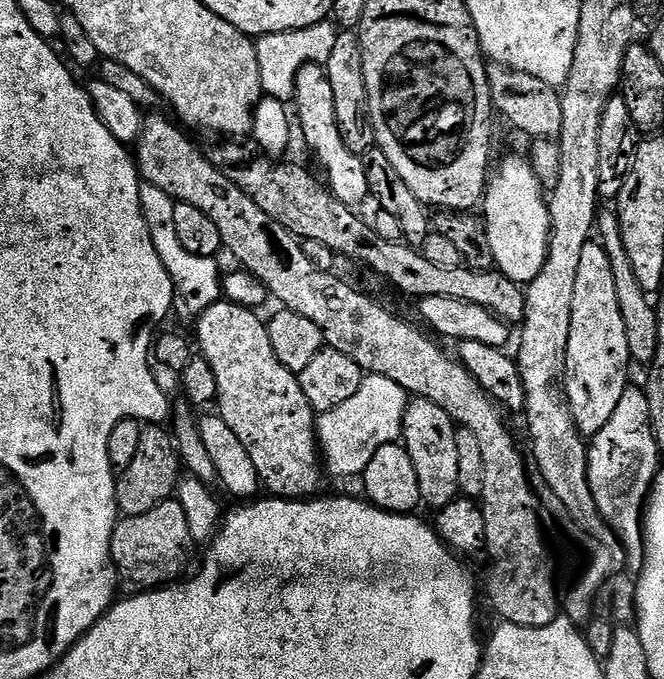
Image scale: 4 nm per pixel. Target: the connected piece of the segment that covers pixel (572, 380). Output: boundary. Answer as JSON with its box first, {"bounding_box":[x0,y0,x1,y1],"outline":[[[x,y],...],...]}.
{"bounding_box":[566,242,633,438],"outline":[[[589,242],[582,250],[580,261],[578,262],[578,275],[574,281],[574,310],[570,318],[570,346],[566,346],[566,394],[570,398],[570,414],[574,414],[574,422],[578,426],[581,436],[591,438],[598,434],[598,430],[602,430],[602,426],[606,426],[606,422],[610,422],[614,410],[618,407],[618,402],[622,398],[622,394],[630,386],[628,380],[628,368],[633,367],[632,355],[630,354],[630,346],[626,343],[626,325],[622,322],[622,309],[618,307],[618,293],[614,290],[614,273],[610,270],[610,258],[606,254],[604,245],[599,242]]]}

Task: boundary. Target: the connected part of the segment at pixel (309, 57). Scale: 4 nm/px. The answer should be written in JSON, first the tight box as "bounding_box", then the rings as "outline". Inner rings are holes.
{"bounding_box":[256,19,337,102],"outline":[[[326,19],[314,26],[259,37],[256,40],[256,53],[258,71],[262,74],[264,96],[283,102],[291,101],[296,94],[298,70],[302,70],[307,64],[327,65],[337,35],[337,25],[331,19]]]}

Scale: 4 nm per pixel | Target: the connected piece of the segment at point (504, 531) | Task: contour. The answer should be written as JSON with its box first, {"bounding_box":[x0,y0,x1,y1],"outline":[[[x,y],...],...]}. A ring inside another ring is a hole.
{"bounding_box":[134,115,562,628],"outline":[[[149,115],[144,121],[144,131],[141,132],[134,148],[134,159],[141,181],[150,186],[158,186],[158,190],[170,194],[170,198],[177,204],[203,210],[214,221],[214,226],[218,226],[218,234],[222,234],[224,248],[232,251],[233,258],[240,263],[237,265],[254,278],[258,278],[258,282],[262,282],[262,286],[268,291],[269,297],[280,303],[277,305],[281,309],[302,314],[302,318],[310,318],[310,322],[315,322],[318,330],[322,330],[327,347],[346,354],[346,358],[354,358],[354,362],[358,362],[360,369],[369,376],[381,376],[390,378],[390,382],[398,382],[398,386],[402,386],[402,390],[408,393],[409,397],[429,400],[434,402],[434,406],[442,406],[442,410],[450,414],[453,424],[470,430],[478,437],[484,463],[482,494],[478,500],[486,518],[486,552],[487,556],[489,555],[488,600],[505,624],[523,628],[550,626],[550,622],[554,622],[562,612],[558,588],[556,592],[556,564],[552,561],[552,552],[548,549],[547,538],[544,537],[546,524],[542,519],[536,489],[532,487],[532,476],[525,453],[524,456],[520,453],[511,430],[504,425],[505,417],[496,401],[485,394],[478,382],[474,382],[474,378],[461,366],[455,355],[447,356],[435,344],[437,341],[423,327],[420,329],[407,324],[402,317],[395,316],[390,309],[383,308],[378,301],[371,300],[364,292],[359,292],[354,285],[339,280],[336,272],[318,270],[318,266],[314,266],[314,262],[306,258],[303,243],[293,236],[290,230],[286,230],[286,226],[278,226],[278,222],[274,222],[274,218],[270,218],[270,214],[266,214],[266,210],[262,210],[262,206],[254,202],[254,198],[246,195],[230,177],[212,165],[211,159],[205,153],[203,156],[192,145],[191,138],[187,136],[189,133],[183,127],[169,120],[164,116]]]}

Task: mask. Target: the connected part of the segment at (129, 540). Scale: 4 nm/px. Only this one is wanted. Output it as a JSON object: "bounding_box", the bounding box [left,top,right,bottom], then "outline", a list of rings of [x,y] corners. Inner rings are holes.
{"bounding_box":[112,498,192,590],"outline":[[[174,498],[146,510],[146,514],[124,516],[112,531],[112,567],[123,583],[133,584],[136,590],[155,590],[179,581],[192,560],[192,551],[190,526],[186,526],[182,506]]]}

